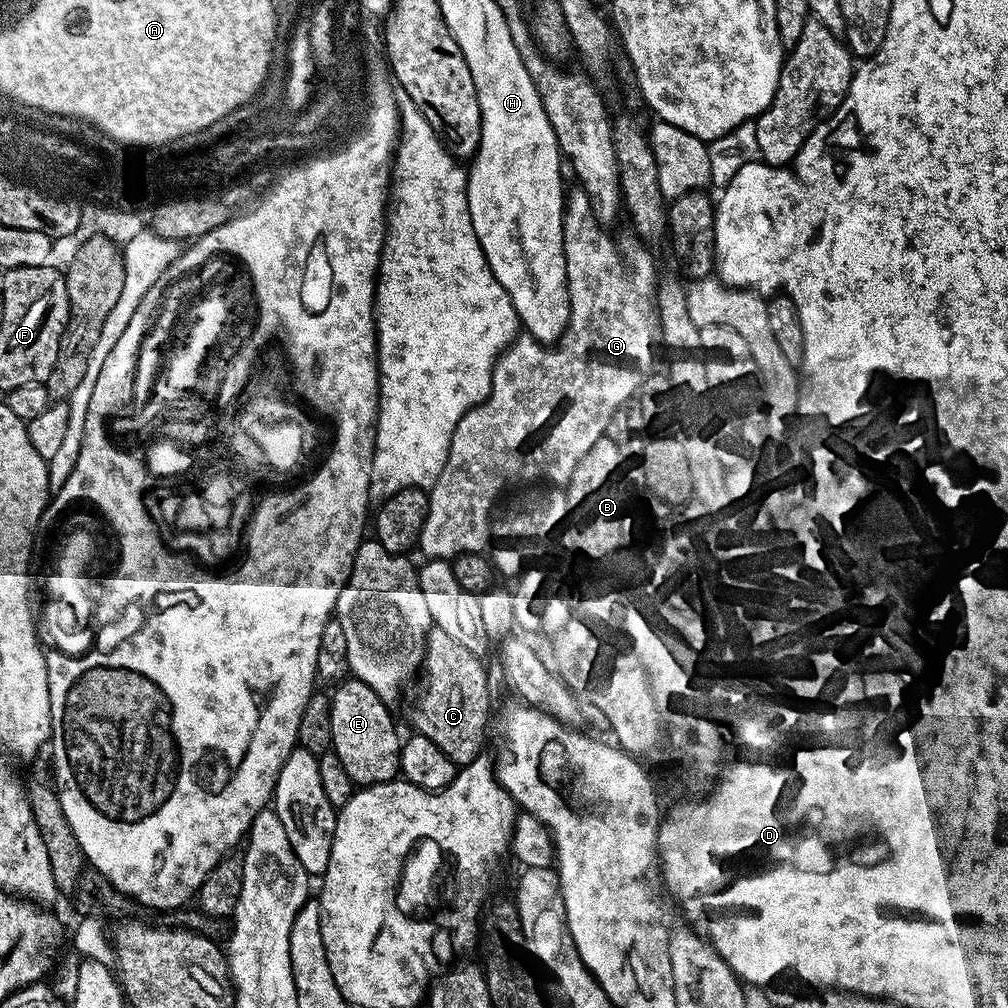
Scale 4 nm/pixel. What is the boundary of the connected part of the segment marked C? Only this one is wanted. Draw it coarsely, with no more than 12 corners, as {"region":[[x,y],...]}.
{"region":[[446,630],[424,646],[416,728],[457,766],[488,732],[488,672]]}

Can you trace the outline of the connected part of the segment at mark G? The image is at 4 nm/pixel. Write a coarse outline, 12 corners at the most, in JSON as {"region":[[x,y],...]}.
{"region":[[564,202],[568,328],[517,335],[428,492],[425,557],[569,483],[653,371],[652,264]]}

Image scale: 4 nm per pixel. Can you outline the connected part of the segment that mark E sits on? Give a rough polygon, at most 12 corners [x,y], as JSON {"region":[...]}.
{"region":[[366,682],[330,699],[331,751],[353,785],[397,779],[402,735]]}

